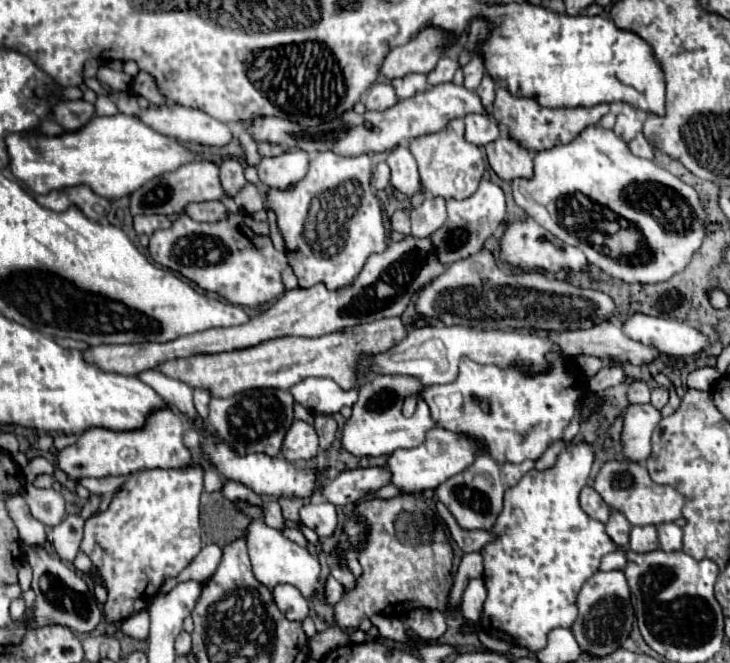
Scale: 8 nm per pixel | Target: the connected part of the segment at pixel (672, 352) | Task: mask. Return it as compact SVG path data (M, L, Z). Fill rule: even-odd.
M633 314L623 324L623 332L665 356L695 356L711 344L709 336L691 324L645 314Z

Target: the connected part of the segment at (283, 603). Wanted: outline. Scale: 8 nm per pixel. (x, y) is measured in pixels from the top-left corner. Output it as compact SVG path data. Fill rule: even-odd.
M279 584L275 586L273 590L273 596L275 596L275 602L279 606L279 610L289 618L289 620L295 620L295 622L301 622L303 618L307 618L307 600L301 596L301 592L289 584Z

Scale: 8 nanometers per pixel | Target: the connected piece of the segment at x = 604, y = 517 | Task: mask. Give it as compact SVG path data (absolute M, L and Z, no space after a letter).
M585 486L579 494L579 504L583 508L583 512L599 522L607 522L609 520L609 506L603 502L603 498L591 488Z

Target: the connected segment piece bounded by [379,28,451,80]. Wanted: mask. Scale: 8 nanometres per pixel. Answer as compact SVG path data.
M425 28L411 42L393 48L379 68L379 74L393 80L411 72L431 72L447 52L451 40L437 28Z

